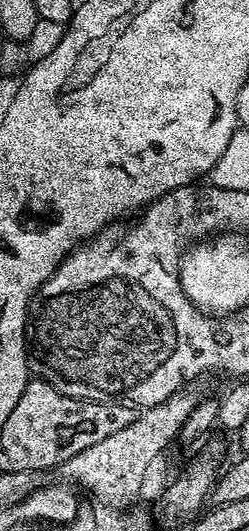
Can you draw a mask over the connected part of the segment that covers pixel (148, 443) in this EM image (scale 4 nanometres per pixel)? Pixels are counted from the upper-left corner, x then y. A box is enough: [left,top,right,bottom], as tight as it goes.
[59,388,198,504]

